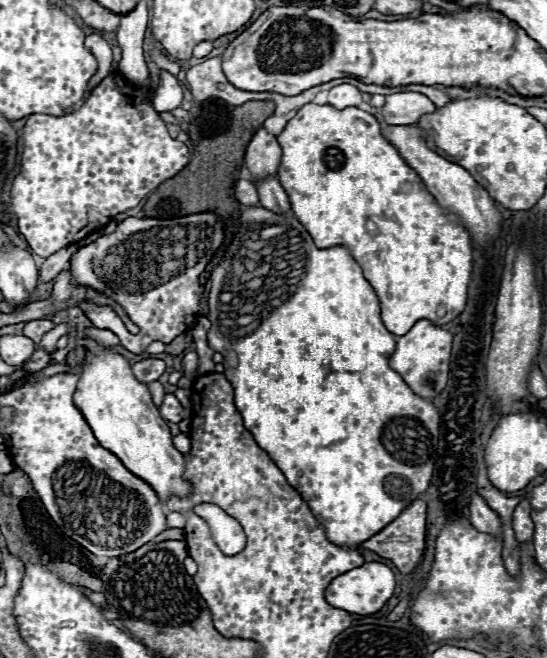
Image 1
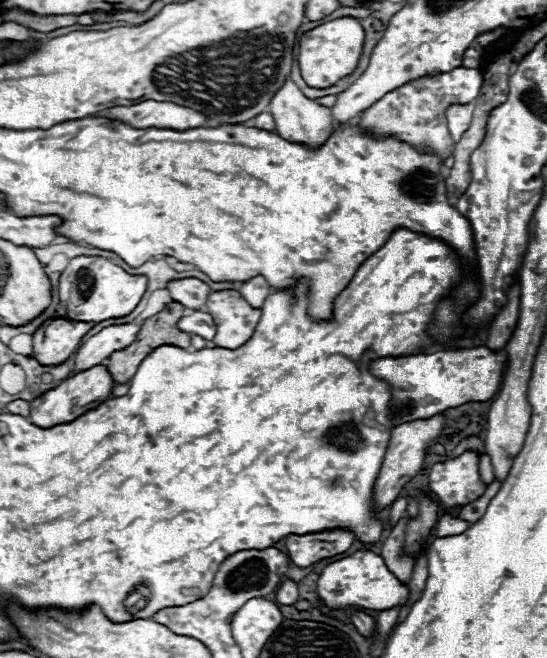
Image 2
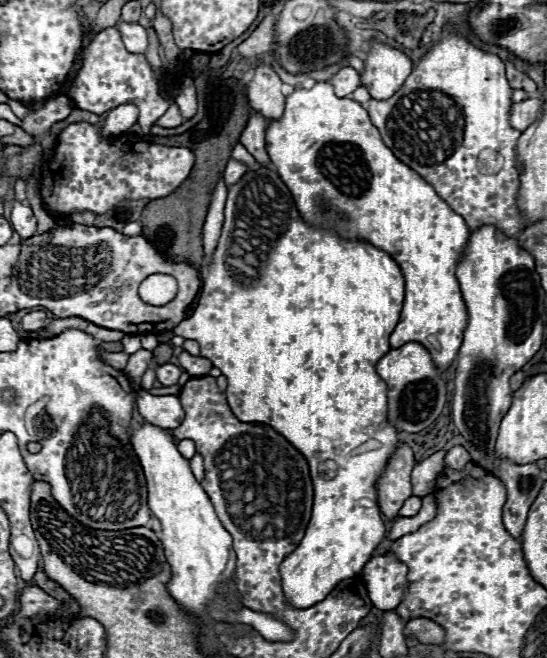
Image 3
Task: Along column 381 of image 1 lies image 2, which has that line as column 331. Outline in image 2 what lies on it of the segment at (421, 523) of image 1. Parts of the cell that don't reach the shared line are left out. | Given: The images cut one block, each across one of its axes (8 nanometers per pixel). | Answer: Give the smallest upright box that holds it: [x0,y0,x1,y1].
[286,530,354,568]

